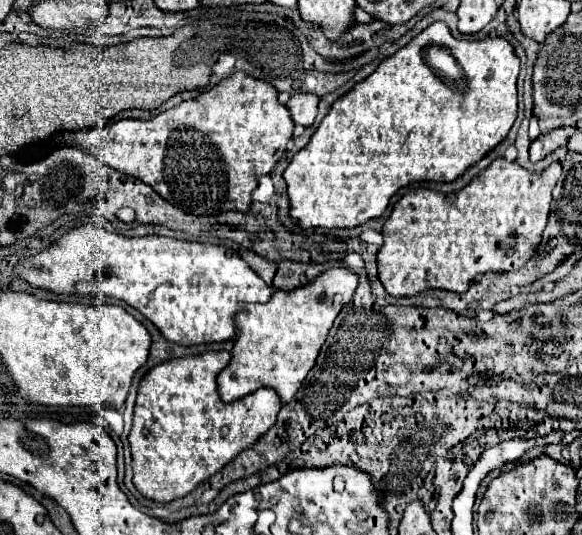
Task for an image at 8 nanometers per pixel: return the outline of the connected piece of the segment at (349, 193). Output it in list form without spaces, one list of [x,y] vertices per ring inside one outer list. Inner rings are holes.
[[[445,23],[429,25],[395,55],[381,61],[365,81],[357,83],[347,95],[337,99],[309,145],[289,161],[283,179],[287,183],[291,219],[301,229],[351,229],[381,217],[389,199],[401,187],[417,181],[453,183],[507,137],[517,117],[517,75],[519,59],[503,37],[459,41],[451,35]],[[433,45],[447,49],[455,57],[463,71],[463,79],[449,79],[427,63],[425,57]]]

